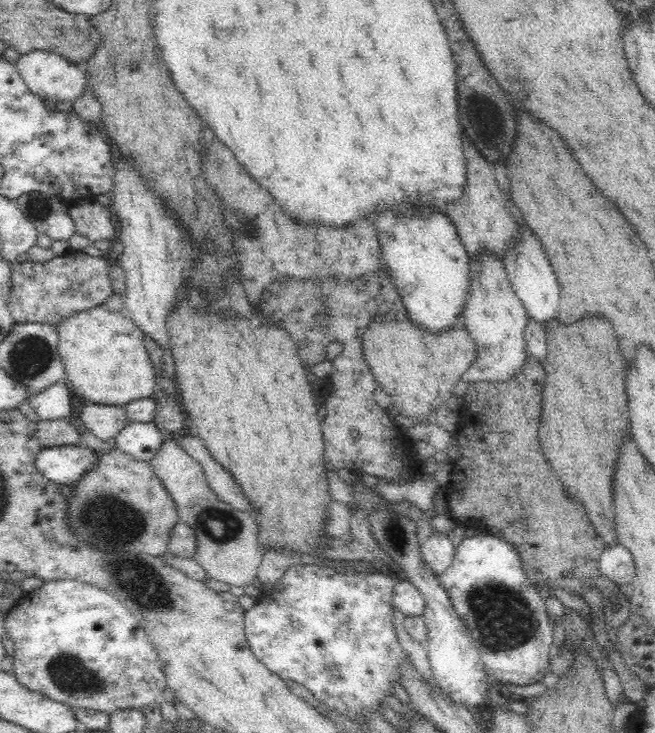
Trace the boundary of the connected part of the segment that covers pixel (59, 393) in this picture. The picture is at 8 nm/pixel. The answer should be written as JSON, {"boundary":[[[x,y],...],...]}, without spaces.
{"boundary":[[[64,382],[52,384],[50,388],[32,395],[28,401],[38,414],[40,421],[67,419],[71,414],[72,395]]]}

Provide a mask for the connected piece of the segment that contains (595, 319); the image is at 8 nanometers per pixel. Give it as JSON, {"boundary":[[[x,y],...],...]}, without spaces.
{"boundary":[[[586,316],[568,326],[560,324],[556,319],[550,319],[543,327],[548,340],[548,353],[542,365],[546,372],[546,382],[541,394],[539,443],[551,470],[556,471],[568,495],[584,505],[586,515],[598,535],[602,537],[605,546],[612,545],[618,543],[613,509],[613,472],[619,446],[630,434],[624,360],[618,354],[618,342],[612,332],[612,324],[602,316]]]}

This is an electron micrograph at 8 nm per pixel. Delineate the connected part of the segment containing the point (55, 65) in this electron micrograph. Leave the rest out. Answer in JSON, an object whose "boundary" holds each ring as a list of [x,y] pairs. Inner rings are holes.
{"boundary":[[[31,50],[21,54],[14,65],[28,89],[50,106],[56,100],[70,100],[73,102],[84,92],[87,79],[83,66],[70,62],[65,56],[55,52]]]}

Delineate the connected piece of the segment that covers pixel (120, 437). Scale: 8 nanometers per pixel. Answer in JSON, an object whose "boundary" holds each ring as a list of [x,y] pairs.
{"boundary":[[[130,422],[114,436],[116,448],[136,460],[152,460],[165,440],[161,430],[151,422]]]}

